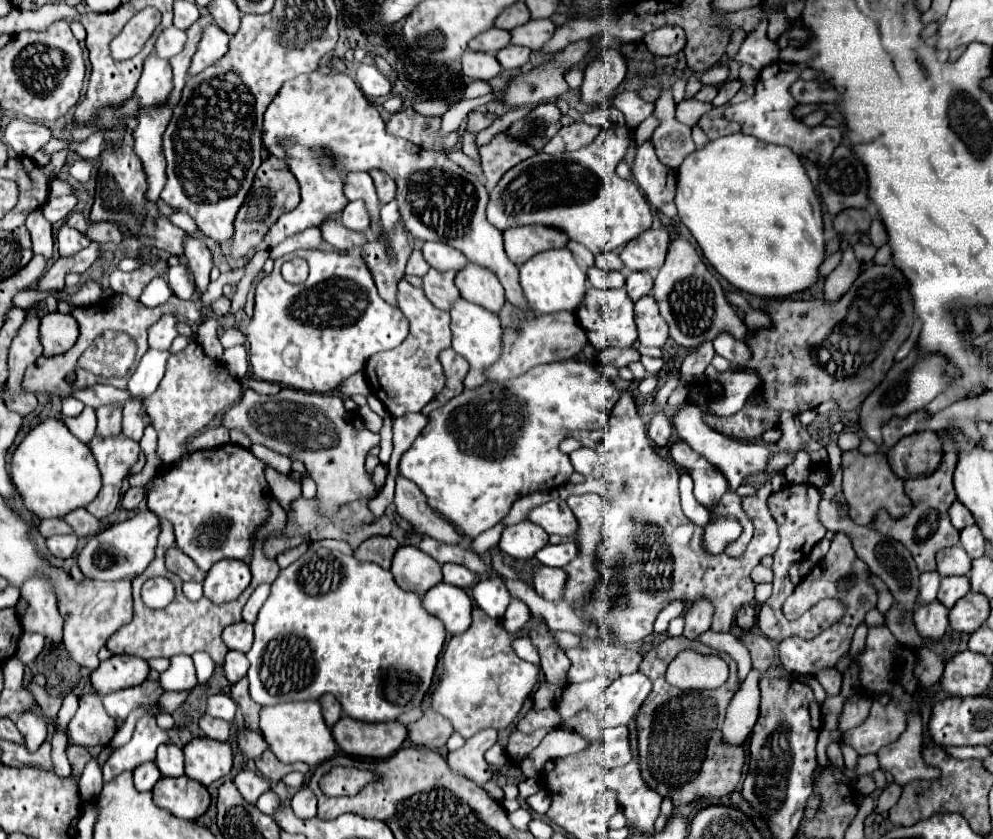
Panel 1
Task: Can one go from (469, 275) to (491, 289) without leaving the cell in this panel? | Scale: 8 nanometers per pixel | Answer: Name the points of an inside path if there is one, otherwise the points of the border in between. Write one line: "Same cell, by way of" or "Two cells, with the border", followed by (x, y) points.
Same cell, by way of (485, 291)

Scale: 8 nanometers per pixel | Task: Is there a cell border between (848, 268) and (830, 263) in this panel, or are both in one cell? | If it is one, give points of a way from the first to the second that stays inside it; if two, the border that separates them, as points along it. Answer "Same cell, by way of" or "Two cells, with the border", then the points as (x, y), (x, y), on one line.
Two cells, with the border (826, 278), (837, 268), (837, 265), (841, 263), (841, 259), (843, 257), (842, 251)

